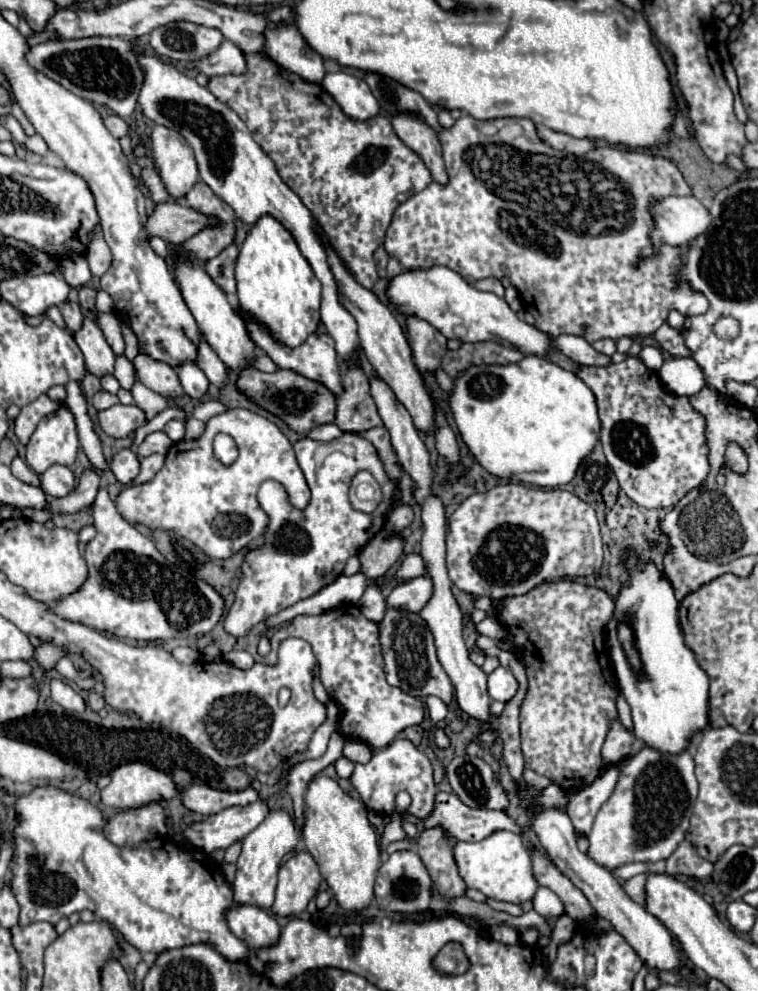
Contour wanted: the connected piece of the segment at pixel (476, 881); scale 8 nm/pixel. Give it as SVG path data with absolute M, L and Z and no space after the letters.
M495 832L481 842L459 842L455 846L455 862L459 866L459 876L465 880L469 888L477 888L487 898L499 902L513 902L523 904L535 896L539 888L533 876L533 864L527 848L521 842L521 836L513 832Z

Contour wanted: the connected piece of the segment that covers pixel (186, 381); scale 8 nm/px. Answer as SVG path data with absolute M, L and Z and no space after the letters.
M185 362L185 364L179 366L179 380L181 380L181 386L183 386L185 394L191 396L193 400L201 400L209 390L207 376L193 362Z

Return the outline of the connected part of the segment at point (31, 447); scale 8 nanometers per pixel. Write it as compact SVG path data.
M67 406L57 412L39 422L27 444L27 464L37 474L43 474L51 464L71 466L77 458L79 440L73 414Z

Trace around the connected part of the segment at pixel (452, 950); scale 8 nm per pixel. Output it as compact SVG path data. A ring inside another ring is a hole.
M449 942L441 948L433 966L445 974L465 974L469 970L469 958L465 956L459 942Z

